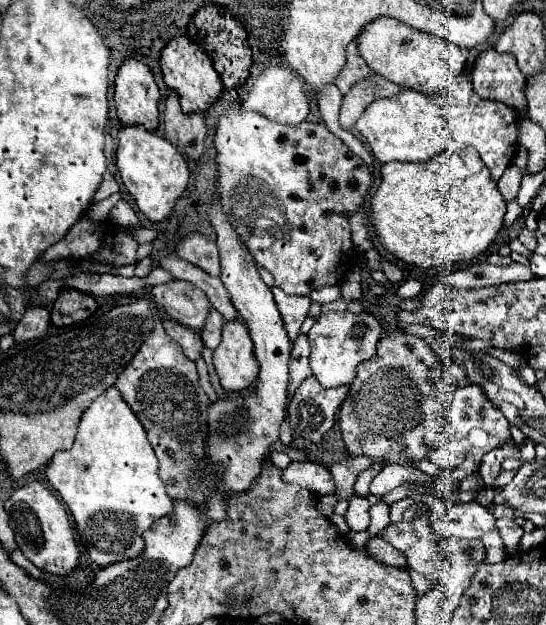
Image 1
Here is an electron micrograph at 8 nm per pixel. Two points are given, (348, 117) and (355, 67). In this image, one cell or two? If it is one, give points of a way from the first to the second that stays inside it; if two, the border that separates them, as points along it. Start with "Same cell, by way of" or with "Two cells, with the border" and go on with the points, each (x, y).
Two cells, with the border (343, 96), (346, 93), (348, 93), (348, 91), (350, 91), (354, 83), (360, 82), (362, 79), (367, 78), (371, 71)

